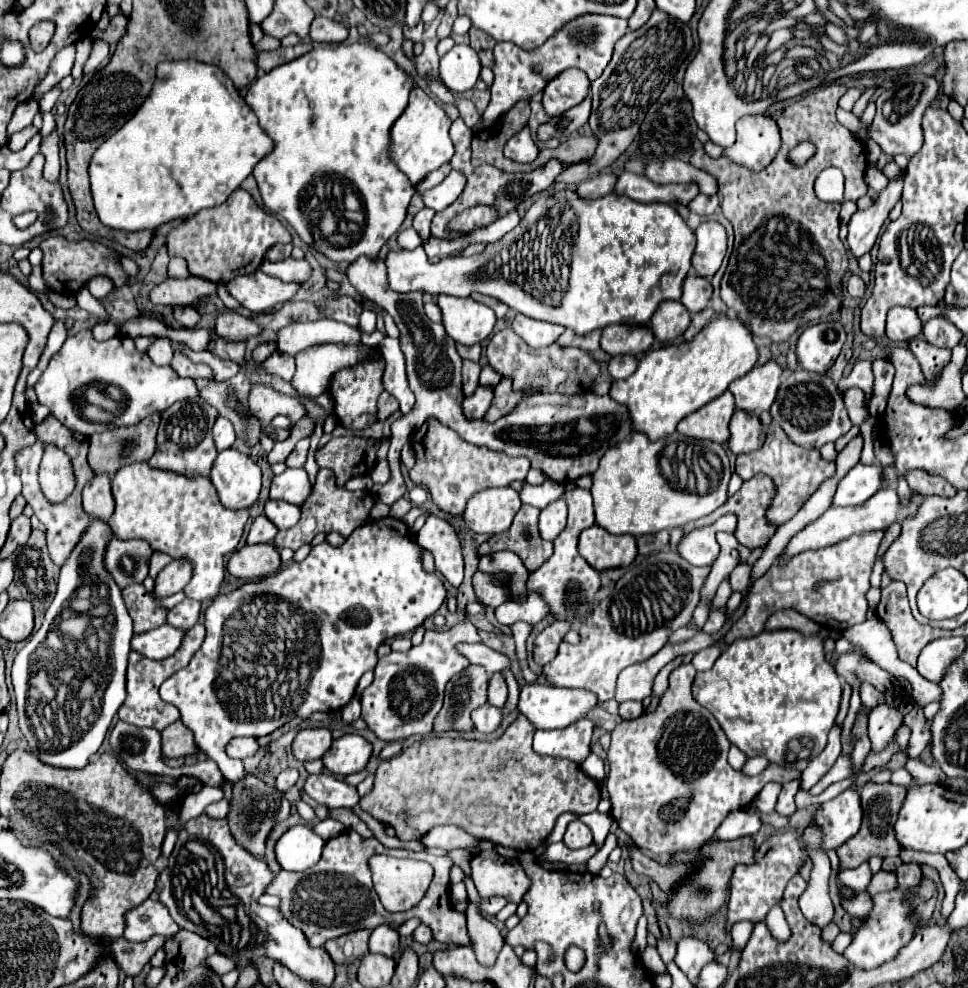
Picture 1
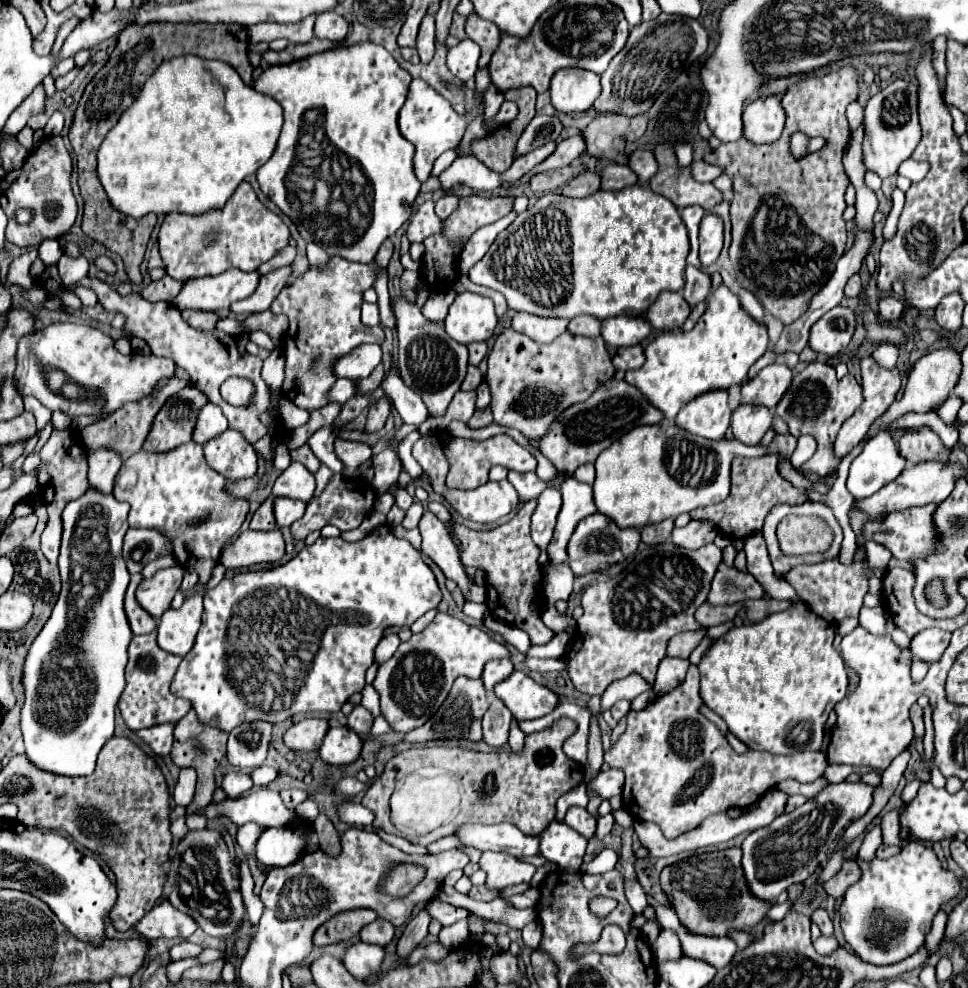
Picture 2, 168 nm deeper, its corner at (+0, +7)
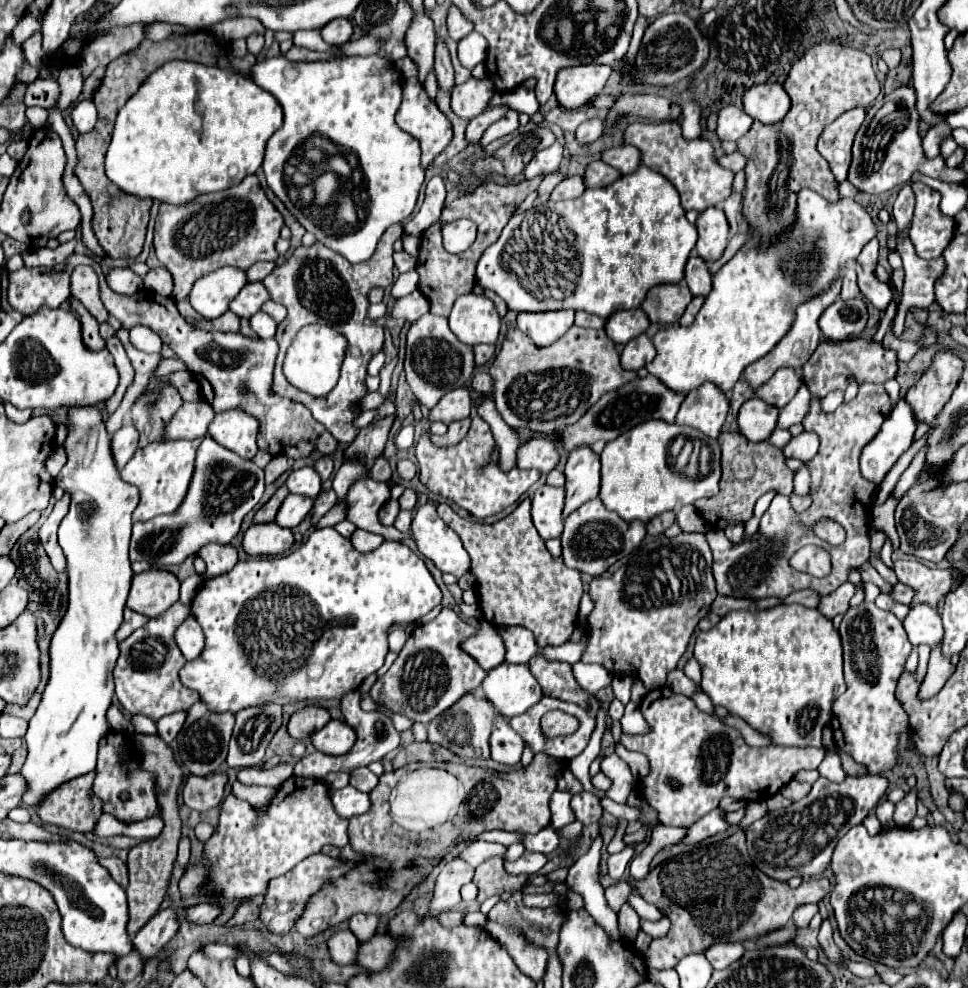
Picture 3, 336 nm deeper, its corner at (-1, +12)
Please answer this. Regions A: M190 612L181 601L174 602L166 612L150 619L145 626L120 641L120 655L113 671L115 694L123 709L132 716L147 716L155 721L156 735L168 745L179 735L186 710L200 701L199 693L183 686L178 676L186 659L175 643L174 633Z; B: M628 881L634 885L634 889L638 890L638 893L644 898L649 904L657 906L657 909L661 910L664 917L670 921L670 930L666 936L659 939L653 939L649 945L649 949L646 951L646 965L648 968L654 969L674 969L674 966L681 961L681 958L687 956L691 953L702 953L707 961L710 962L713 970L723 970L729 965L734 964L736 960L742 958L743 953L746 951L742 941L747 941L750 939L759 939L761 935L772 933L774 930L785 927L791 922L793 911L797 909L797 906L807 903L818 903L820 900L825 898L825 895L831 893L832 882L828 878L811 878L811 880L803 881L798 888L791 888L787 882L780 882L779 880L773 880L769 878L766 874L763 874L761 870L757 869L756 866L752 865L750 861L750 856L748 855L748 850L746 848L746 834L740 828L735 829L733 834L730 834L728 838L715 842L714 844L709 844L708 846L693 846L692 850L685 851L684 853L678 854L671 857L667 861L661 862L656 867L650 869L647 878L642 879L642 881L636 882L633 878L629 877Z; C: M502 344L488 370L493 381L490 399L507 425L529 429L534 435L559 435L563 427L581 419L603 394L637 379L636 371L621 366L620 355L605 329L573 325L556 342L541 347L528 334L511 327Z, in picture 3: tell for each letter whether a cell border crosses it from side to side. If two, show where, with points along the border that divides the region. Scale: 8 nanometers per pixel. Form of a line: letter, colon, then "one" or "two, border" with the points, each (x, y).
A: two, border (185, 711), (180, 710), (169, 713), (161, 717), (156, 723)
B: two, border (741, 941), (717, 941), (701, 952)
C: one

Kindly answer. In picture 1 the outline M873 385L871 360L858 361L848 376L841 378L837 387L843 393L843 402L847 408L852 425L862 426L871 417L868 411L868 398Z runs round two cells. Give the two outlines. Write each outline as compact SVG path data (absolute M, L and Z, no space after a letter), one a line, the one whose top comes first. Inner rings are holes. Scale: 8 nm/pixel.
M871 360L858 361L848 376L841 378L837 387L840 391L848 391L852 387L857 387L866 393L867 398L870 397L873 385L873 372L871 368Z
M852 387L848 391L843 391L843 402L847 408L848 416L852 425L862 426L864 421L871 417L868 411L868 398L866 393L857 387Z

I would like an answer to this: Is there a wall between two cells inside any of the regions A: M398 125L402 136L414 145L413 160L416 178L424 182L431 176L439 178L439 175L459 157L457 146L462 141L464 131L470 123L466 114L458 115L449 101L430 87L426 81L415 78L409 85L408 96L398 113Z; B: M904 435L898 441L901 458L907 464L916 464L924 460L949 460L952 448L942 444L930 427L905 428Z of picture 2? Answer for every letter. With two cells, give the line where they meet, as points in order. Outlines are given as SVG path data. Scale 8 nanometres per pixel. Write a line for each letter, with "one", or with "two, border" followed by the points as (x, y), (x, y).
A: two, border (456, 148), (448, 148), (433, 163), (430, 171), (431, 175)
B: one

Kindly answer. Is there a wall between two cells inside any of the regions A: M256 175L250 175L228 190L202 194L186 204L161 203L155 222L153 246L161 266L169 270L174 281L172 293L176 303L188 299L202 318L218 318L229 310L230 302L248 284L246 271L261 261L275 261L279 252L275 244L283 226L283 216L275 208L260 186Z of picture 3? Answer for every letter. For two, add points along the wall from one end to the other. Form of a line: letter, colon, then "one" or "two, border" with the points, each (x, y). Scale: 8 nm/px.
A: two, border (246, 270), (234, 265), (223, 265), (206, 273), (192, 285), (188, 291), (188, 298)

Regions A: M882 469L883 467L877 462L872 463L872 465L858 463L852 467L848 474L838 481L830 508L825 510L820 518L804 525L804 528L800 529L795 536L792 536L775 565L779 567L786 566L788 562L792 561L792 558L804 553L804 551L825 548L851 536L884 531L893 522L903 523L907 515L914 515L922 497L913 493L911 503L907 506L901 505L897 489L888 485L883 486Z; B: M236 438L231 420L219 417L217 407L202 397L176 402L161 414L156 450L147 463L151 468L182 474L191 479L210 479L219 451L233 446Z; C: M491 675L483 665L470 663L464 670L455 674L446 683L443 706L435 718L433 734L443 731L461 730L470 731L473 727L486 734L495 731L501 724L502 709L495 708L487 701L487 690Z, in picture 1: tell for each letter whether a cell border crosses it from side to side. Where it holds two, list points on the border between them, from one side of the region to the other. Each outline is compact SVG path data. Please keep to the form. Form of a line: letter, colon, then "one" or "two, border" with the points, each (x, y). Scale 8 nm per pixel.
A: two, border (882, 486), (863, 502), (856, 505), (832, 505)
B: two, border (219, 417), (215, 420), (212, 427), (213, 442), (218, 451)
C: two, border (486, 701), (477, 705), (470, 712), (473, 726)

